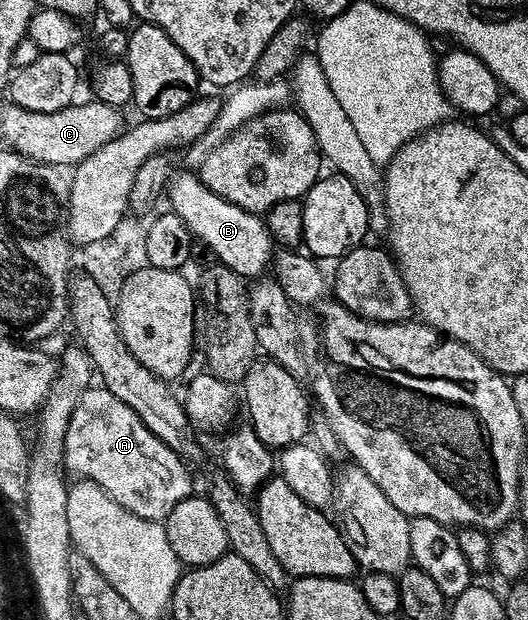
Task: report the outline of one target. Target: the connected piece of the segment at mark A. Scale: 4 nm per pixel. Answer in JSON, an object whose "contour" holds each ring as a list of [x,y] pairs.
{"contour":[[[90,385],[88,390],[83,392],[83,396],[79,396],[79,404],[75,404],[75,412],[69,420],[69,427],[65,429],[65,445],[63,447],[63,466],[70,470],[71,473],[77,474],[73,476],[80,476],[86,481],[91,481],[99,484],[100,487],[108,493],[109,496],[115,500],[116,503],[123,505],[129,512],[133,512],[141,519],[149,519],[152,522],[164,521],[170,510],[175,504],[179,504],[183,499],[190,497],[193,490],[191,490],[191,476],[186,468],[188,466],[175,451],[163,444],[161,440],[153,432],[151,432],[141,420],[135,416],[135,412],[131,412],[131,408],[127,408],[127,404],[123,404],[123,400],[115,400],[115,396],[111,396],[111,392],[102,388],[100,385]]]}

